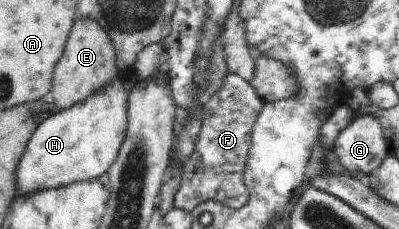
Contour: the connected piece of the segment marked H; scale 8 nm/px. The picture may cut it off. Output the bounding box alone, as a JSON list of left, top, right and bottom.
[17,78,132,194]

